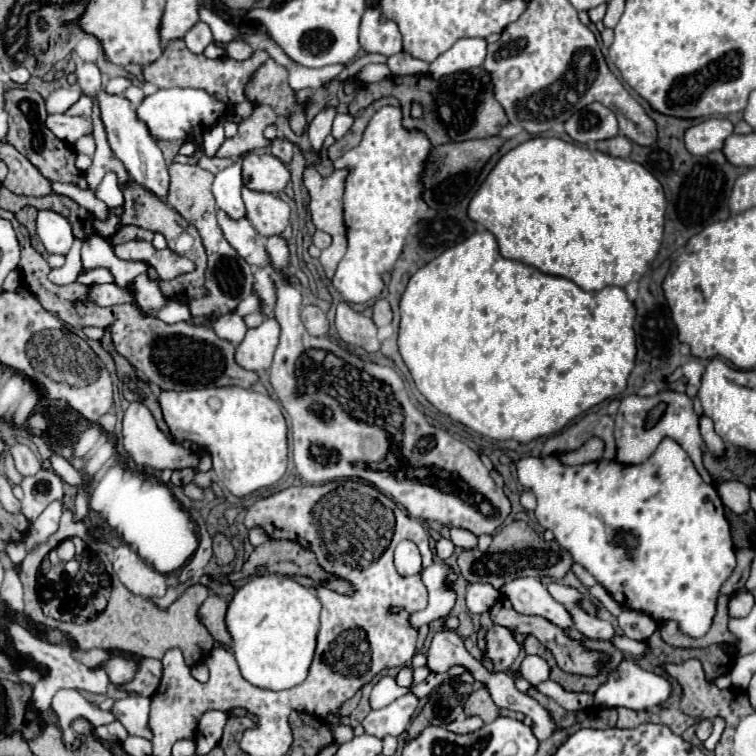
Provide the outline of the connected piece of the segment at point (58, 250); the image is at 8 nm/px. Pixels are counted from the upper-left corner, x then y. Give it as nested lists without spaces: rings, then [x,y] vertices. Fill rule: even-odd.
[[[41,210],[37,216],[37,234],[49,254],[67,254],[73,244],[69,220],[55,210]]]

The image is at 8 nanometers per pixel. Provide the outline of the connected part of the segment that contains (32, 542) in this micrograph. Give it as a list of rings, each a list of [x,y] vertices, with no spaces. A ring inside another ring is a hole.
[[[51,502],[45,512],[31,524],[29,534],[25,536],[25,546],[27,550],[37,548],[37,544],[45,542],[49,534],[53,534],[59,526],[59,518],[63,514],[63,504],[61,502]]]

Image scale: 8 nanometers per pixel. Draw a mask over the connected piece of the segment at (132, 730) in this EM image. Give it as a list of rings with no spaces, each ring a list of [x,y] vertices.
[[[133,694],[123,700],[117,700],[111,706],[111,714],[125,726],[131,736],[141,736],[151,740],[153,732],[149,728],[149,698]]]

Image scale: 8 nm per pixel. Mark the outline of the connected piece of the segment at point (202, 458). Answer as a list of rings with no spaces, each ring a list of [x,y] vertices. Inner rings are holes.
[[[133,402],[125,410],[125,416],[123,416],[123,448],[137,466],[147,466],[153,470],[165,470],[165,468],[175,470],[175,468],[187,468],[187,466],[197,468],[199,472],[209,470],[209,456],[207,454],[195,454],[189,448],[183,448],[183,446],[175,444],[173,440],[169,440],[161,432],[161,428],[157,426],[153,414],[141,402]]]

